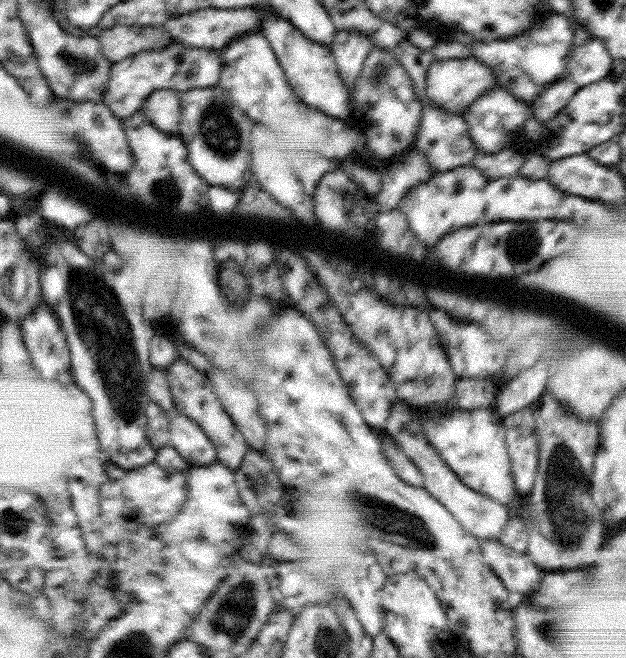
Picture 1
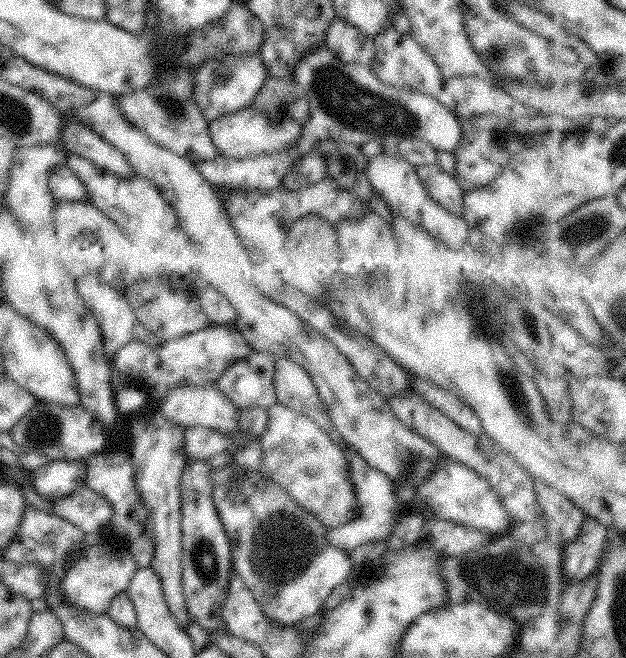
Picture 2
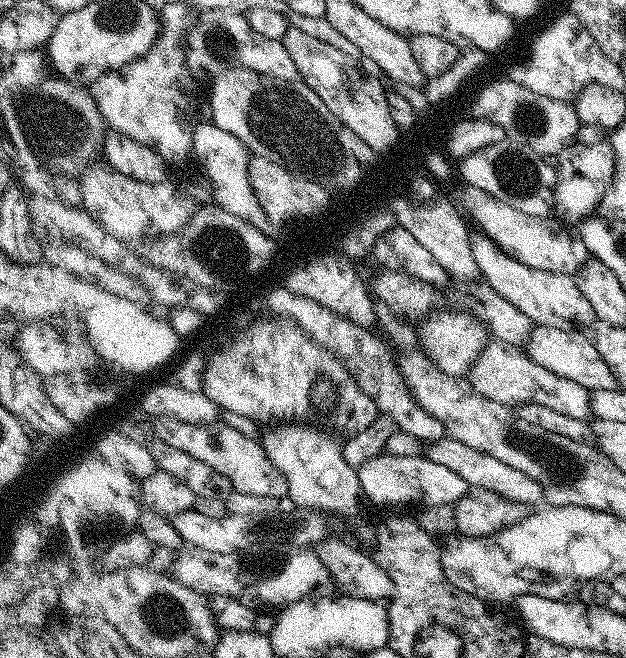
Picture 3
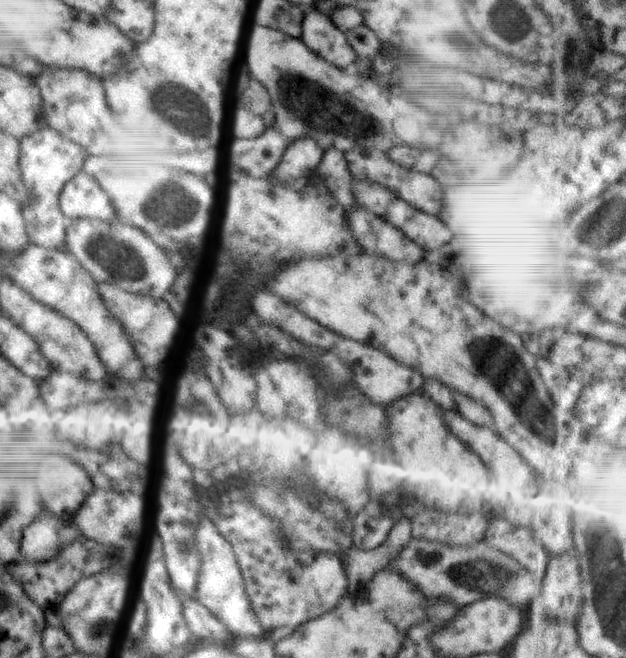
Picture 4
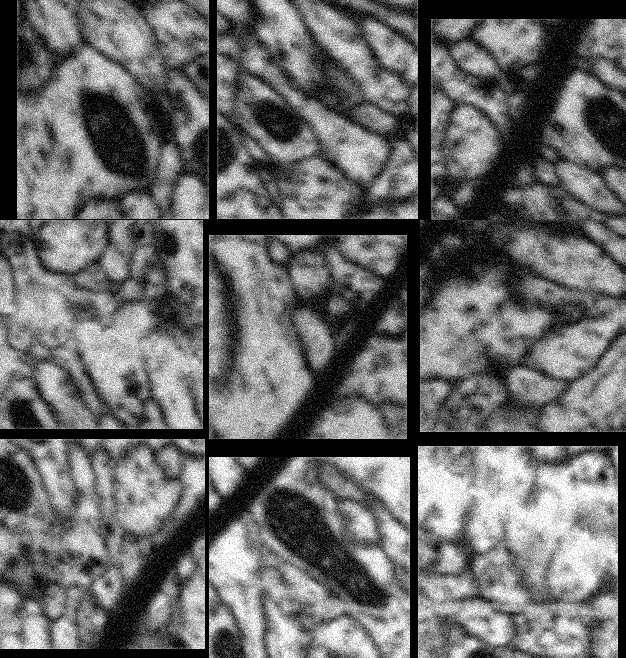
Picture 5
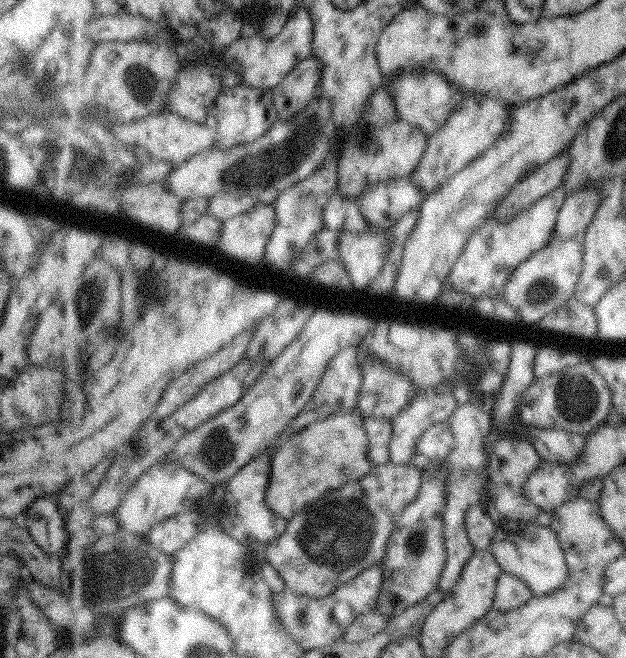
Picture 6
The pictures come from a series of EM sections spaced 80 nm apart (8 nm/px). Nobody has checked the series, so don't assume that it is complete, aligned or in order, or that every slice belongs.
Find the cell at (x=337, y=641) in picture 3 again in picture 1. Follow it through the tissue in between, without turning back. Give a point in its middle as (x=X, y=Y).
(x=14, y=360)

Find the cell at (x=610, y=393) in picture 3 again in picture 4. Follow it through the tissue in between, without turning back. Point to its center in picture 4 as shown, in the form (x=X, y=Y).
(x=81, y=199)

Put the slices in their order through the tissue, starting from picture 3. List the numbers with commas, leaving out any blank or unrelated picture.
3, 6, 2, 1, 4, 5

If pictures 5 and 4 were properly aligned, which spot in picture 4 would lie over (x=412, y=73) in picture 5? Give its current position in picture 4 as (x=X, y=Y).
(x=49, y=368)

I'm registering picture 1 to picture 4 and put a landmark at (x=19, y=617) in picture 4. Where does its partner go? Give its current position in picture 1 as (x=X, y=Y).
(x=620, y=33)

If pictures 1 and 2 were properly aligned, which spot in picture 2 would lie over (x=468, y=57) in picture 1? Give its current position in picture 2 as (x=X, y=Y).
(x=31, y=492)

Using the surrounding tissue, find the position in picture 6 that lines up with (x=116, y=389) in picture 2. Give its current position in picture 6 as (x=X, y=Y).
(x=505, y=364)

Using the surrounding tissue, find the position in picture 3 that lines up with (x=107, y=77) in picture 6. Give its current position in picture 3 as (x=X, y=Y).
(x=132, y=622)

